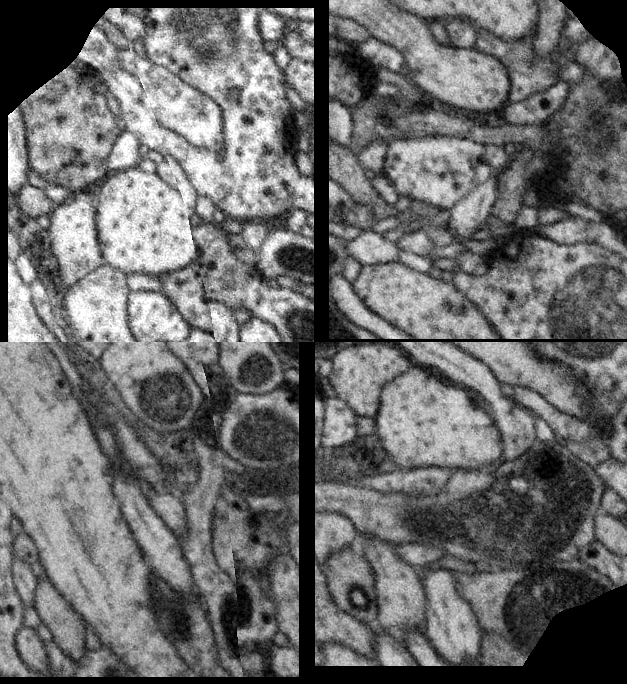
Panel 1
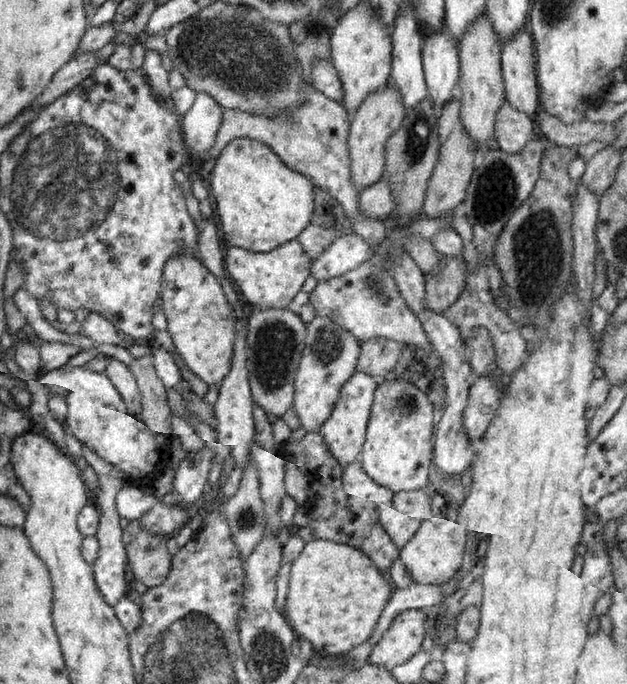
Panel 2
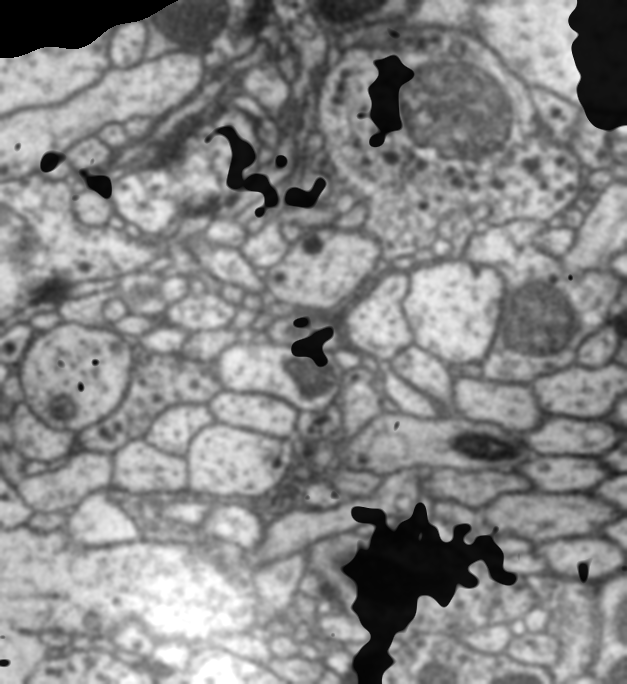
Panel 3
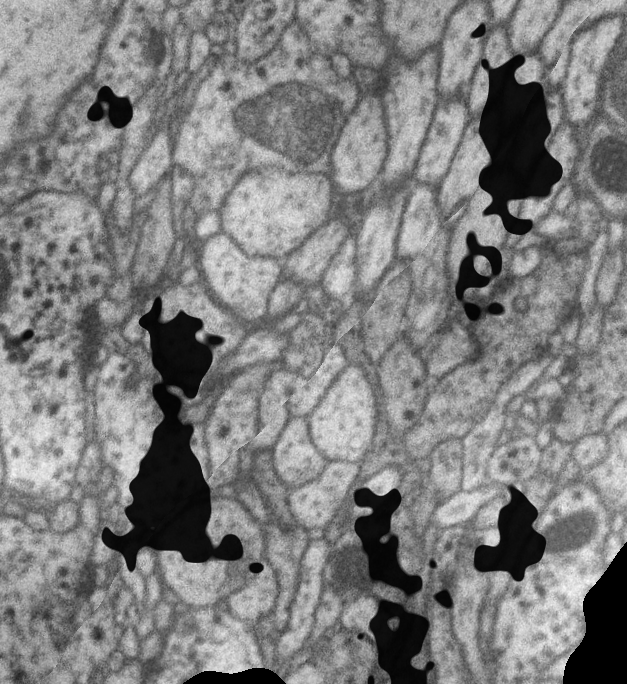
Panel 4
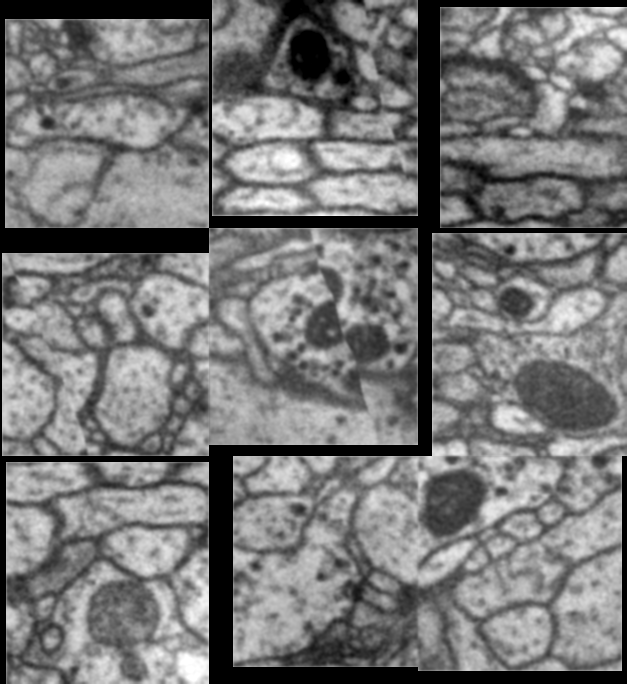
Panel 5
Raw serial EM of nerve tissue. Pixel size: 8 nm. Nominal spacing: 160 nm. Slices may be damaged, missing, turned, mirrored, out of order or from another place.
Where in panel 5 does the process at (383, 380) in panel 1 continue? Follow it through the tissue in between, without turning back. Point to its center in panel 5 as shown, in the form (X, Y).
(71, 378)

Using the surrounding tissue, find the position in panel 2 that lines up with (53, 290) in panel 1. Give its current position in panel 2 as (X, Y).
(459, 604)

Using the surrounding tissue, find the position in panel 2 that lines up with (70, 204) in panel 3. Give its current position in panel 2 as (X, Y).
(159, 588)

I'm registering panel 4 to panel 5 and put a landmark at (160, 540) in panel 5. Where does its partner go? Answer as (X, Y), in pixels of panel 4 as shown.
(359, 181)

